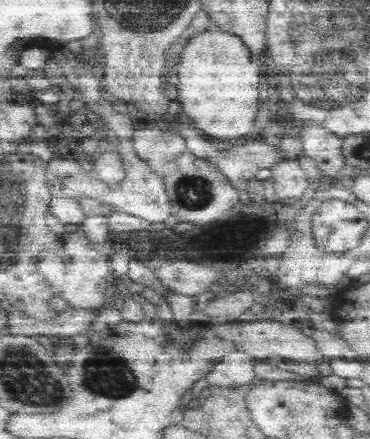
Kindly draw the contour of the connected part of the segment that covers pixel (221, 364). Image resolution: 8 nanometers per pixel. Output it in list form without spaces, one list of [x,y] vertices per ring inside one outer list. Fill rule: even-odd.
[[[228,350],[211,368],[208,384],[234,387],[249,384],[255,380],[255,366],[260,358],[246,350]]]

